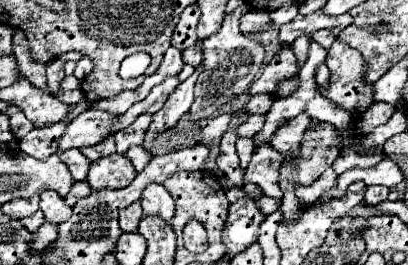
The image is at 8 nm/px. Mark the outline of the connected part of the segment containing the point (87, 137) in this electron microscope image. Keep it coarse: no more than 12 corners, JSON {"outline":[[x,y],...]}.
{"outline":[[87,109],[65,129],[61,151],[113,135],[117,115]]}

